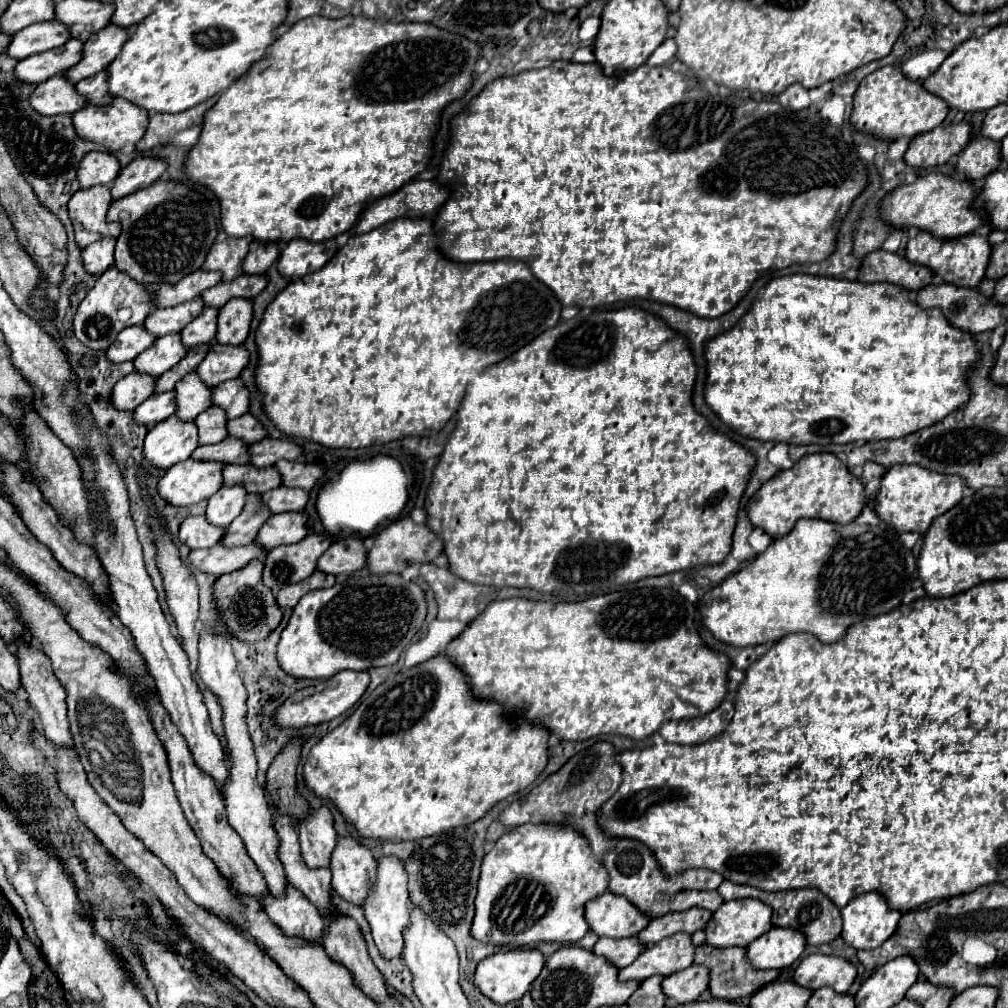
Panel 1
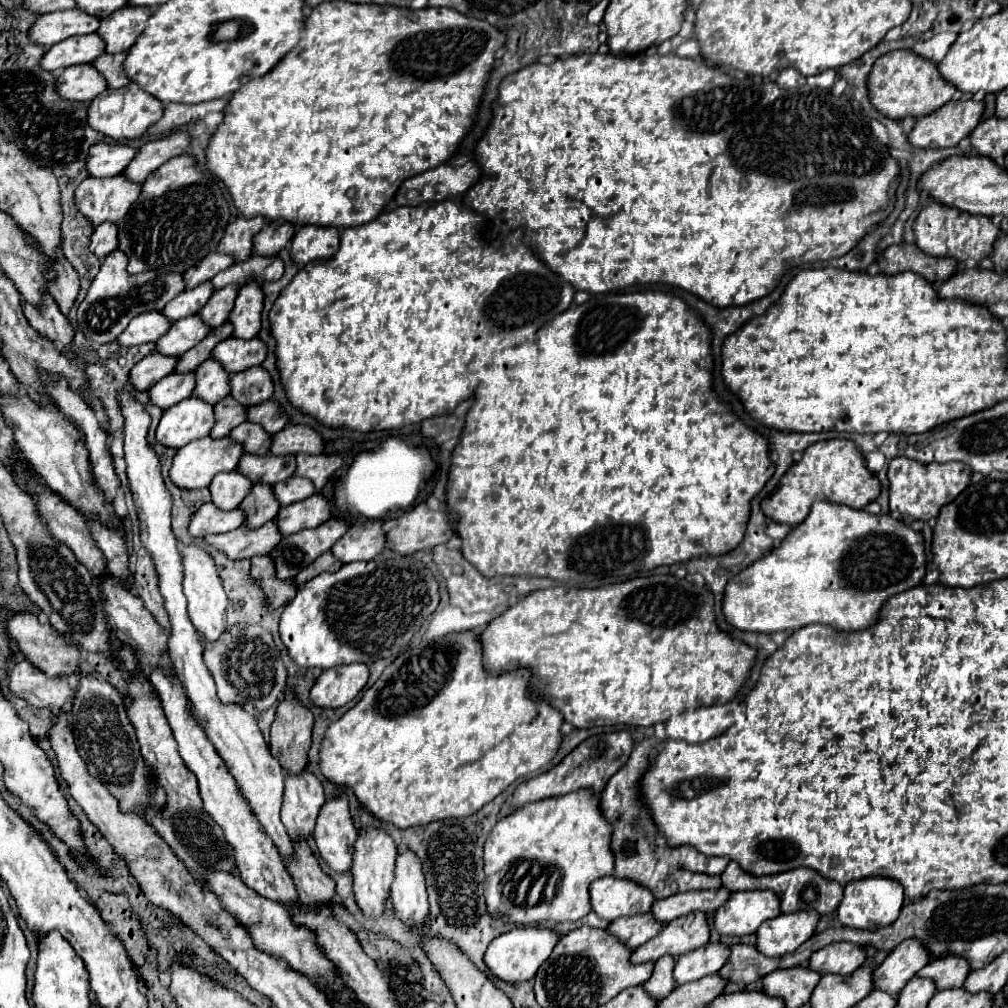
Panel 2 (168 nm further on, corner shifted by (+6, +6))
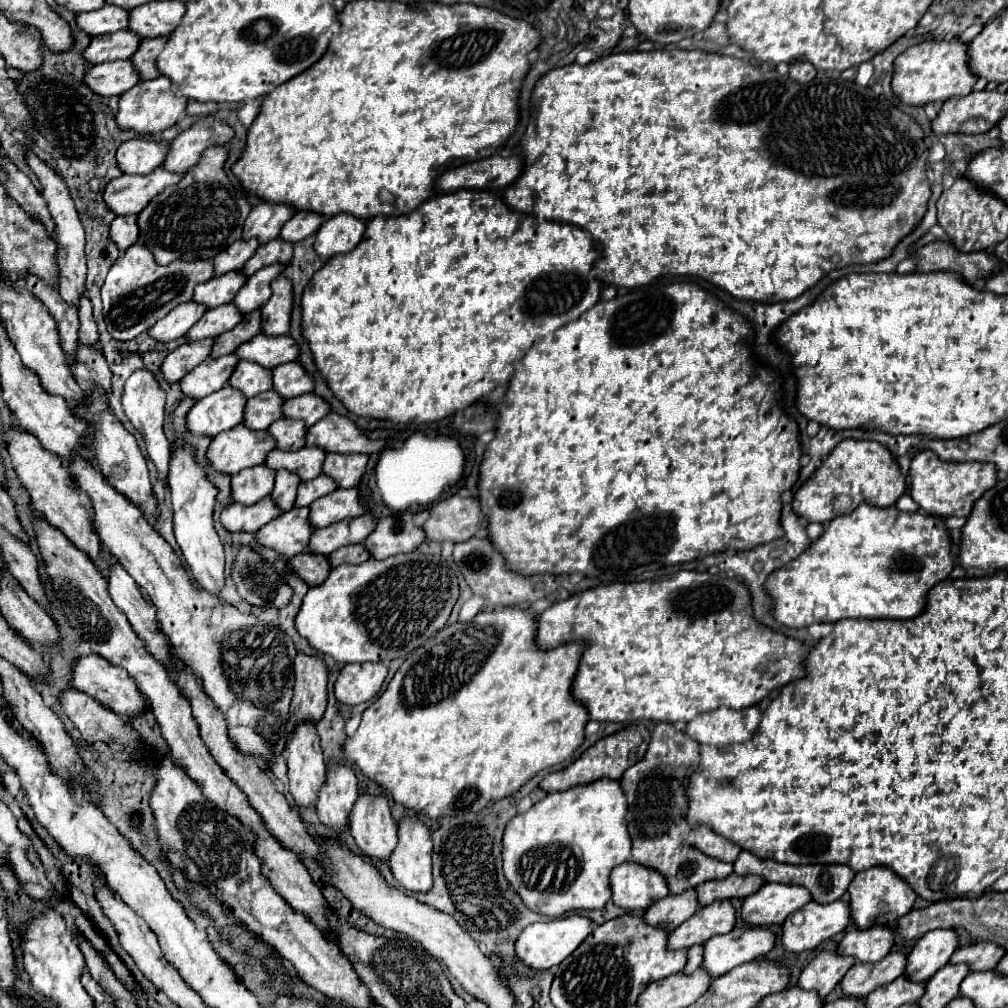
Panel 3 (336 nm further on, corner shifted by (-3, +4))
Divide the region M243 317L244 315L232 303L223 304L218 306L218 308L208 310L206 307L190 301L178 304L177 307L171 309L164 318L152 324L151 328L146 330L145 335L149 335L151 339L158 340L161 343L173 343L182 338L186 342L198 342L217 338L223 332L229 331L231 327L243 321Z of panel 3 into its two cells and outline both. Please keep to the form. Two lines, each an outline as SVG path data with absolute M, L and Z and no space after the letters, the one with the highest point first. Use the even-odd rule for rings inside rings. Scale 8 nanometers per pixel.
M193 301L178 304L164 318L152 324L151 328L146 330L145 335L149 335L151 339L158 340L161 343L173 343L182 339L184 334L200 320L207 310L206 307L194 304Z
M232 303L223 304L218 308L205 311L205 314L191 326L183 338L186 342L217 338L243 321L243 317L244 315Z

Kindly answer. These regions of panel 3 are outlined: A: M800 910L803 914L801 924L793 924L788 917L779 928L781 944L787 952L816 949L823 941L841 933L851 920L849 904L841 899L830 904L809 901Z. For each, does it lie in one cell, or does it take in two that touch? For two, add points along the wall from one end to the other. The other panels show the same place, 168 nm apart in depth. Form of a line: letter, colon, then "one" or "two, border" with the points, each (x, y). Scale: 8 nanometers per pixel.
A: one

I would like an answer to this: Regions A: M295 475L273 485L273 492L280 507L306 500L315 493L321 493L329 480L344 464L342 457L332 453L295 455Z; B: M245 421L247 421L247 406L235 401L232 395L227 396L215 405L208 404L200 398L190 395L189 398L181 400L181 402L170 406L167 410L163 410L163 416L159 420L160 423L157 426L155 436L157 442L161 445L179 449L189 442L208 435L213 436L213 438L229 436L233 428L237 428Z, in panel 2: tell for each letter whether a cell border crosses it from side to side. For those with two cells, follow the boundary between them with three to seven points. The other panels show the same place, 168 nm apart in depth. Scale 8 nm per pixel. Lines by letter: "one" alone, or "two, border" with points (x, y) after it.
A: two, border (295, 475), (307, 477), (317, 492)
B: two, border (214, 405), (215, 421), (210, 430), (211, 434)

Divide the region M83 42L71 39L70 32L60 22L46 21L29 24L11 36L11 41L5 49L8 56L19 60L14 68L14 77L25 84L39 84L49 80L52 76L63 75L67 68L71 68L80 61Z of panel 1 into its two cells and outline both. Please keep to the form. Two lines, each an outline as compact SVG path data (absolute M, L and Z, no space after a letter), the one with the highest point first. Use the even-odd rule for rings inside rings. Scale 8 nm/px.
M46 21L29 24L11 36L5 49L8 56L22 60L53 48L59 48L71 39L70 32L60 22Z
M69 39L59 48L27 56L17 62L14 77L25 84L35 85L52 76L63 75L65 69L80 61L82 48L81 40Z

